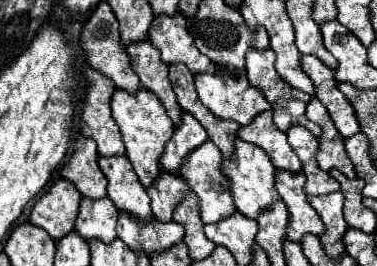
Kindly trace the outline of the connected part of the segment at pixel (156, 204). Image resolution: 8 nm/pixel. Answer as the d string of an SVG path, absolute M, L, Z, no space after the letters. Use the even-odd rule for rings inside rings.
M162 170L160 178L156 178L156 186L148 188L148 196L152 198L154 216L162 222L170 222L176 204L182 202L186 192L188 192L188 184L184 184L180 176L168 174L166 170Z

